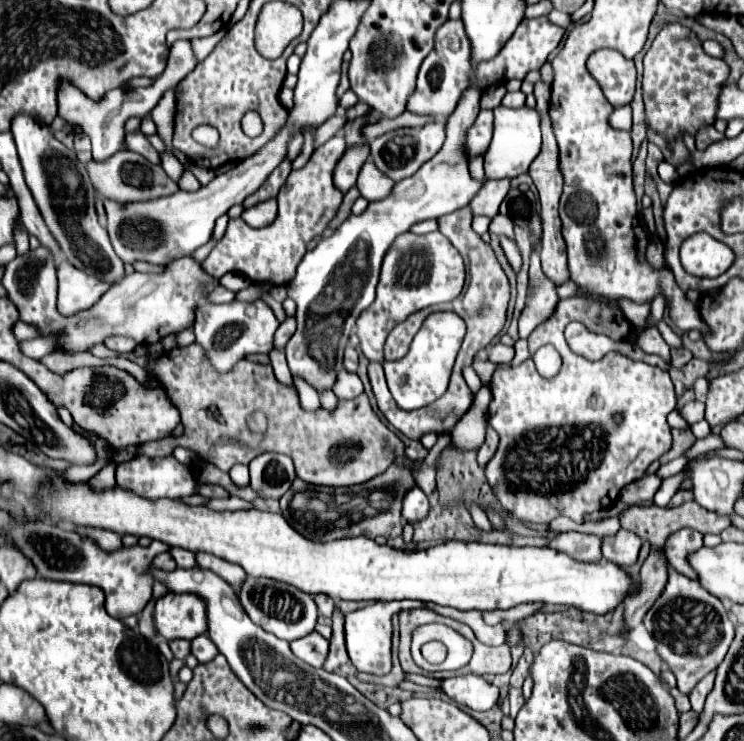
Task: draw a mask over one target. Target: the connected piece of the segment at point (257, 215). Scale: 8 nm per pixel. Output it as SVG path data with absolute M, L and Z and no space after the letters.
M269 198L265 202L259 202L243 212L243 220L253 228L269 226L277 216L277 198Z

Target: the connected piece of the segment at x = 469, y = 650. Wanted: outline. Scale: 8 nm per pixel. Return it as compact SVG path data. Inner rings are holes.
M427 624L427 626L419 626L413 630L413 642L411 642L411 654L413 660L419 668L423 670L459 670L465 664L469 664L471 654L473 654L473 646L467 638L463 638L461 634L457 634L453 628L445 626L445 624ZM431 640L439 640L447 646L447 658L441 664L429 664L423 656L421 656L421 646L425 642Z

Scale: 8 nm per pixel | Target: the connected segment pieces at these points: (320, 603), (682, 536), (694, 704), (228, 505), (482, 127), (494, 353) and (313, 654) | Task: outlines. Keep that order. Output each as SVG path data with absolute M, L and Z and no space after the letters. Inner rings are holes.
M317 594L317 596L315 596L315 604L317 604L317 608L319 608L319 612L321 612L323 616L327 616L327 618L333 616L335 604L333 604L333 600L331 600L329 596L325 596L325 594Z
M683 528L683 530L675 532L673 536L669 536L667 546L665 546L669 564L677 572L697 580L697 572L693 572L693 566L689 564L689 554L697 552L701 546L703 546L703 534L701 532L697 532L693 528Z
M711 672L711 674L707 674L695 688L693 688L693 692L689 694L689 700L691 700L691 708L697 712L697 714L701 714L703 712L703 702L705 702L705 698L707 698L707 694L711 692L711 688L713 688L713 680L715 680L715 672Z
M231 496L227 500L207 500L207 508L211 508L211 510L249 510L251 504Z
M481 110L475 124L465 134L465 154L471 160L473 156L483 156L489 148L493 132L493 112Z
M493 344L489 348L489 360L491 362L511 362L515 356L513 346L505 346L505 344Z
M313 630L311 634L307 634L299 640L293 640L291 650L297 658L307 662L309 666L321 668L327 658L327 652L329 652L329 642L317 630Z

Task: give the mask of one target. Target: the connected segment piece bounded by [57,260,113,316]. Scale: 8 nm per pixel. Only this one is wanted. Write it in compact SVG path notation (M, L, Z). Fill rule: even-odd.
M61 262L57 268L59 274L59 296L57 296L57 312L63 316L73 316L91 308L113 284L99 280L97 276L89 276L69 262Z

